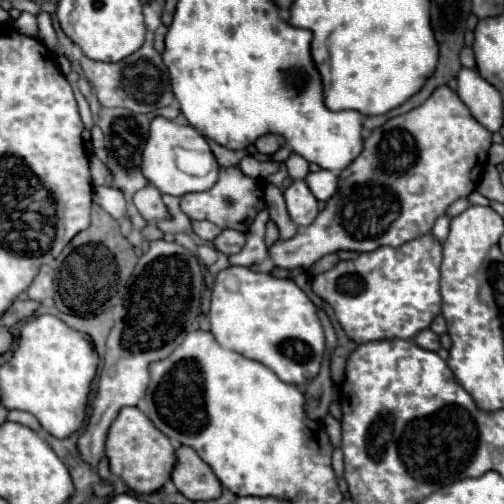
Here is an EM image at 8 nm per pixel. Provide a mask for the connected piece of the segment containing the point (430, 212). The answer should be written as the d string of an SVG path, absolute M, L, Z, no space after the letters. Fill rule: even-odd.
M448 85L436 87L434 93L432 93L420 107L416 107L416 109L404 113L404 115L398 115L398 117L394 117L394 119L390 119L390 121L386 121L382 127L378 127L378 129L374 129L374 131L364 131L364 147L362 147L362 153L340 173L340 177L338 177L338 191L336 191L334 197L330 197L330 199L326 201L326 209L320 211L320 215L314 219L314 223L308 225L304 231L300 231L296 237L292 237L292 239L288 239L288 241L276 241L276 243L268 249L274 267L288 269L288 271L290 271L290 269L298 269L298 267L310 269L320 257L324 257L324 255L328 255L328 253L334 253L334 251L348 249L348 251L364 253L364 251L374 251L374 249L384 247L384 245L388 245L388 247L400 247L400 245L404 245L404 243L408 243L408 241L412 241L412 239L416 239L416 237L428 235L430 229L432 229L432 225L434 225L434 221L436 221L440 215L444 215L444 211L448 209L448 205L452 205L452 203L458 201L460 197L468 197L468 195L476 189L478 179L480 179L480 175L482 175L482 171L484 171L484 167L486 167L486 163L488 163L490 145L492 145L492 133L490 133L488 129L484 129L484 125L480 125L480 123L472 117L470 109L460 101L458 93L452 91Z

